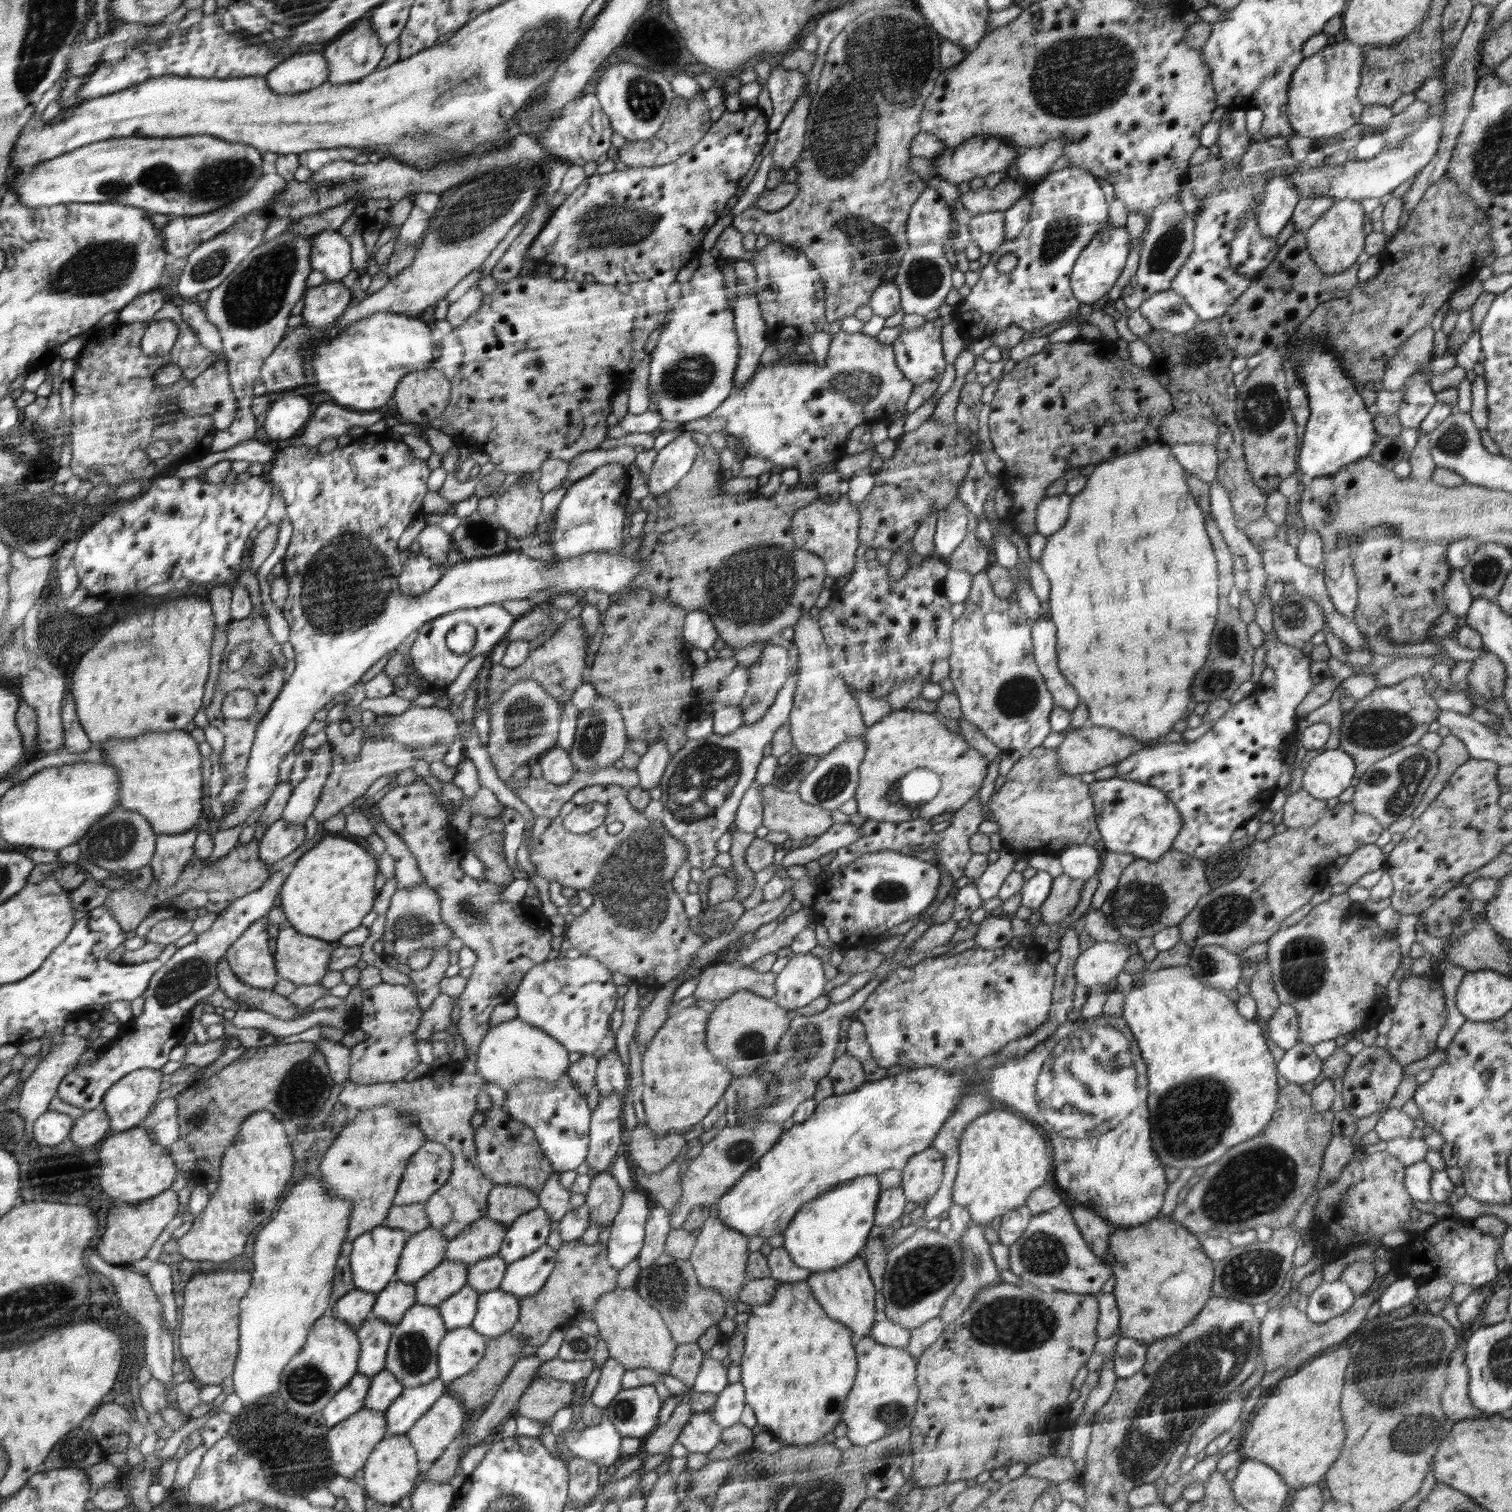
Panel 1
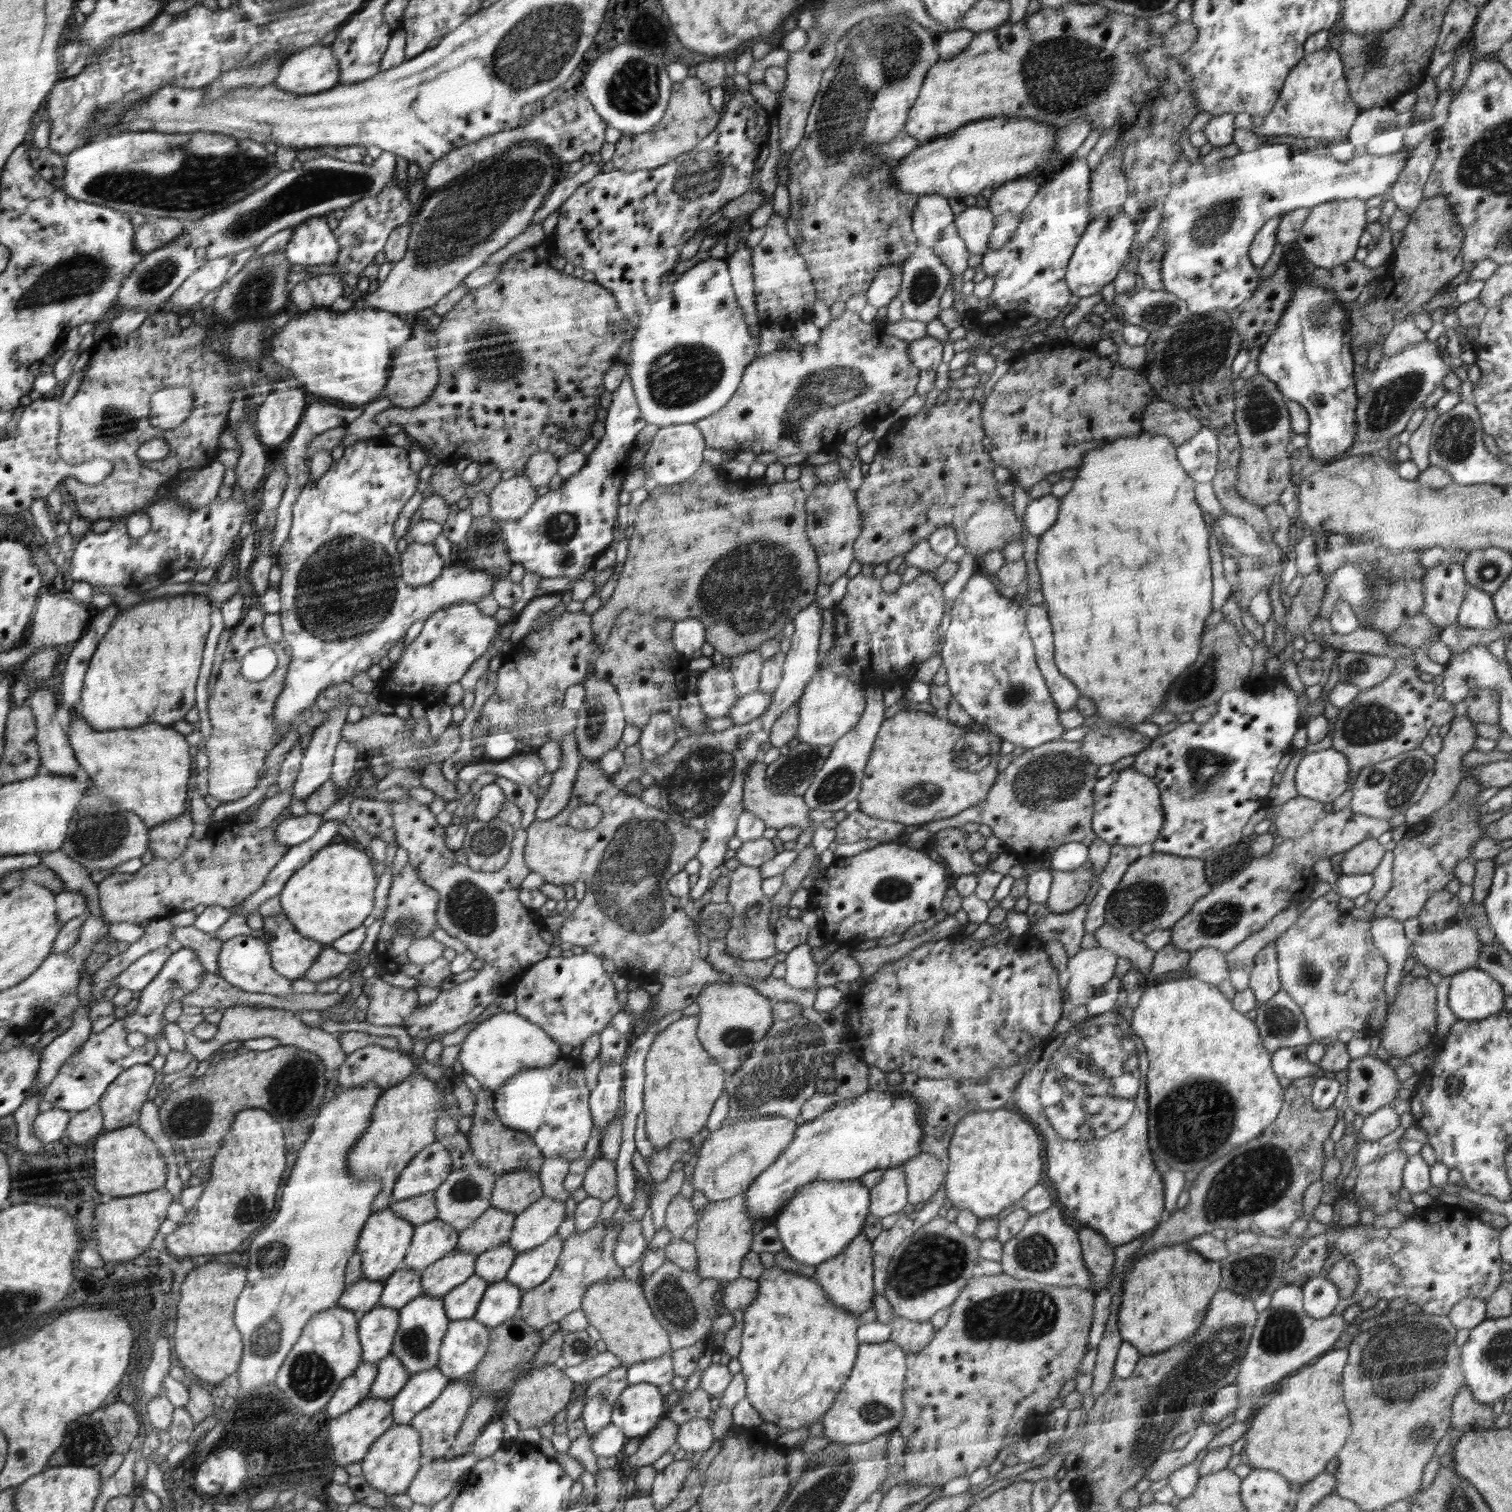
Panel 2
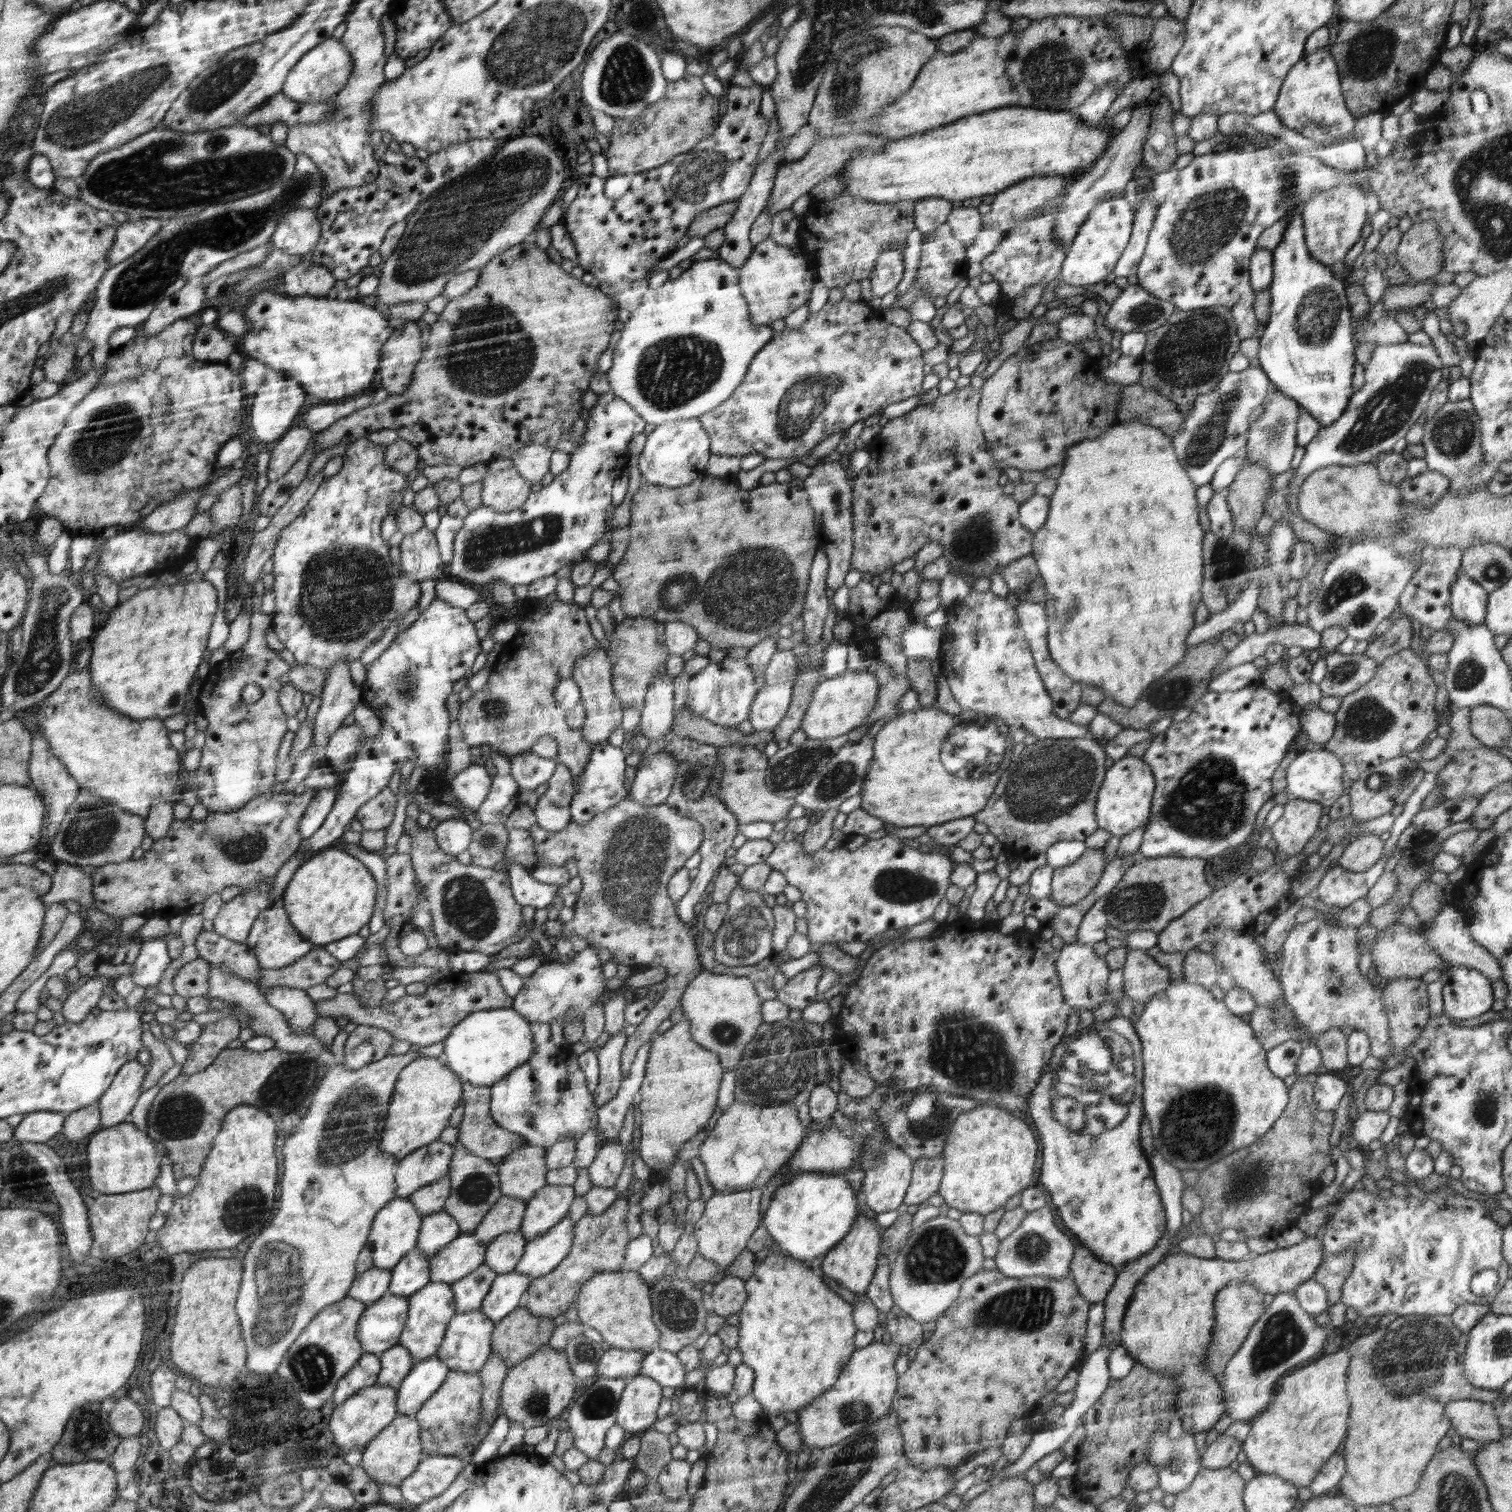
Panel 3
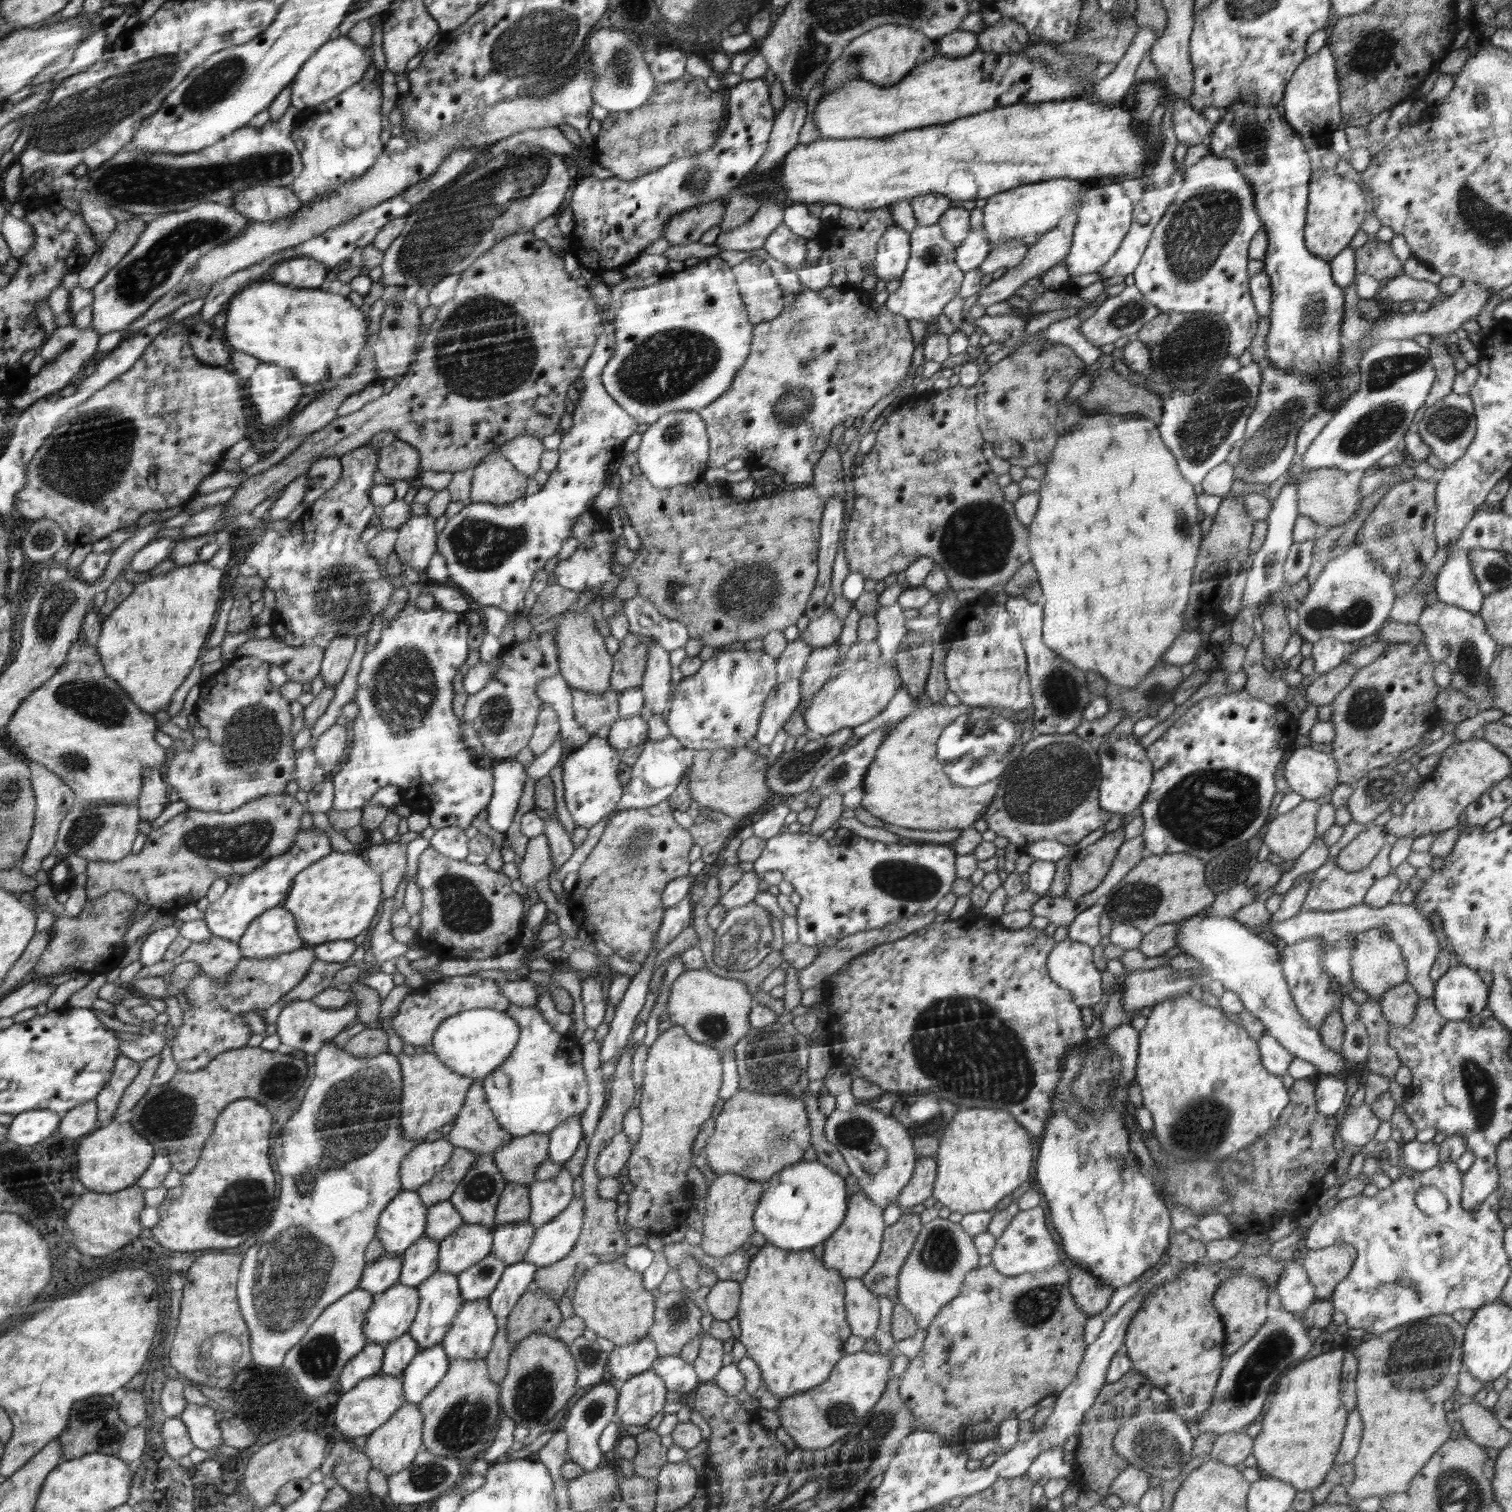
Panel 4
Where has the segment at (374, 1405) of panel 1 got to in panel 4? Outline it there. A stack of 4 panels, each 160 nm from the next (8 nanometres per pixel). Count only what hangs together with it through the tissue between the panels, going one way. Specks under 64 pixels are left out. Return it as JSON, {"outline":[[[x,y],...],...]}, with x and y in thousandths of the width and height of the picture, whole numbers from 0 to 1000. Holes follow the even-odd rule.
{"outline":[[[271,882],[257,888],[255,891],[253,908],[265,910],[277,894],[278,892]]]}

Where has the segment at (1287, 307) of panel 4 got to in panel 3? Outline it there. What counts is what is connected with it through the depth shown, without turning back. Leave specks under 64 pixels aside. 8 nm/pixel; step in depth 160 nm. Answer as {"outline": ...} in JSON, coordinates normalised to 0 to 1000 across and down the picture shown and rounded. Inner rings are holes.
{"outline":[[[856,136],[850,140],[853,144],[847,159],[842,165],[842,185],[840,187],[841,197],[840,212],[836,215],[833,222],[833,243],[839,248],[842,257],[855,263],[861,270],[874,280],[874,283],[881,280],[887,274],[890,274],[894,258],[894,248],[896,235],[897,231],[895,223],[896,212],[894,209],[894,202],[891,198],[889,187],[883,183],[880,177],[872,173],[864,165],[863,161],[863,149],[860,137]]]}

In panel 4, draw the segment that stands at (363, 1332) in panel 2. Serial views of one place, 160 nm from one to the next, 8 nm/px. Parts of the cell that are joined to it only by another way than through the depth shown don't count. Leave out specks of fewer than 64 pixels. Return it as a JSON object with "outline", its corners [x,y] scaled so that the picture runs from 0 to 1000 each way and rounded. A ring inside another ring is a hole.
{"outline":[[[266,849],[248,856],[247,862],[244,866],[241,876],[243,888],[255,891],[257,888],[270,882],[274,876],[278,861],[276,851]]]}

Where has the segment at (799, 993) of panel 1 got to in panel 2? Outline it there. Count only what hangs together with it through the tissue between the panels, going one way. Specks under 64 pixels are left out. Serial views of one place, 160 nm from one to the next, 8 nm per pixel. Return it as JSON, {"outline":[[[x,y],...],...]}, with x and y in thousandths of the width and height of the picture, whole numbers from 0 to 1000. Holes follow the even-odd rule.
{"outline":[[[530,624],[520,630],[520,643],[519,648],[528,655],[534,655],[540,653],[540,645],[542,639],[538,637],[536,632],[536,626],[534,624]]]}

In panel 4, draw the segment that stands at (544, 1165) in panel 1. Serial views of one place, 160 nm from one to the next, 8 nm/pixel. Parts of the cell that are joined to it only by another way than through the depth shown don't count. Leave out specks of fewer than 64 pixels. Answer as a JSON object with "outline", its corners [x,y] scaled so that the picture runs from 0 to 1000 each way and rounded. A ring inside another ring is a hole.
{"outline":[[[315,714],[309,723],[308,730],[302,739],[300,746],[296,751],[296,754],[301,759],[315,761],[316,763],[325,765],[332,757],[335,757],[339,754],[338,749],[330,745],[327,736],[322,729],[322,723],[319,720],[319,715]]]}

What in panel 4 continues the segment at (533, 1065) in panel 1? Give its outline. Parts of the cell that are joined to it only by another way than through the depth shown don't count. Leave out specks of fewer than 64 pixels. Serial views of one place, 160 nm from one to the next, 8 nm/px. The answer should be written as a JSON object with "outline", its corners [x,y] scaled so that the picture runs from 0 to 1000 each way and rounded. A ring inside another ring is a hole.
{"outline":[[[327,667],[308,668],[298,672],[286,685],[282,694],[302,710],[319,714],[330,707],[341,696],[344,688],[344,677],[337,671]]]}

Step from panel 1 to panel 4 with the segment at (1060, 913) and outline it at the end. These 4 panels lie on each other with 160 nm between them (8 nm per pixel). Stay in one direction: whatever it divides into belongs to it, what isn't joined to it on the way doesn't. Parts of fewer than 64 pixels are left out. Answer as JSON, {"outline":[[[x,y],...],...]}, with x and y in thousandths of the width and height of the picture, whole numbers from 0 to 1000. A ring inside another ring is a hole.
{"outline":[[[738,548],[714,562],[708,571],[708,581],[704,593],[712,595],[722,590],[733,577],[741,559],[744,556],[744,549]]]}

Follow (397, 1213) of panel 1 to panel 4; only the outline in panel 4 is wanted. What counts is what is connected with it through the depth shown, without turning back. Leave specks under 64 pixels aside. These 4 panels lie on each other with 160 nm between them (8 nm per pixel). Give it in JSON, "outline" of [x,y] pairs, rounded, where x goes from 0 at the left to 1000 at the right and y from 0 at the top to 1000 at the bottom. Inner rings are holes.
{"outline":[[[301,759],[298,767],[282,784],[274,788],[284,800],[289,795],[296,794],[317,765],[315,761]]]}

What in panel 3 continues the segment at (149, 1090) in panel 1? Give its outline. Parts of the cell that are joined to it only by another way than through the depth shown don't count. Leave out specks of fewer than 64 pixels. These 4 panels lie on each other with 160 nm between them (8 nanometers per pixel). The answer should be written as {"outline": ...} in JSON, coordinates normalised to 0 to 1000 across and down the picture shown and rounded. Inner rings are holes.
{"outline":[[[91,701],[85,702],[81,708],[77,710],[71,722],[65,729],[68,737],[66,748],[73,747],[84,741],[84,738],[91,730],[94,725],[94,718],[99,709],[98,704]]]}

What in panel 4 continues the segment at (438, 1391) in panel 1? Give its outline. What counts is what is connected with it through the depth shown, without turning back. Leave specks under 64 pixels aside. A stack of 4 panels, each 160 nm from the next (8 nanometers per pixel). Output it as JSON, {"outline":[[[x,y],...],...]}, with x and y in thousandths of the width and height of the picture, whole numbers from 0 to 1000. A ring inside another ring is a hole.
{"outline":[[[287,890],[279,892],[266,908],[270,928],[276,929],[294,911],[298,899],[294,892]]]}

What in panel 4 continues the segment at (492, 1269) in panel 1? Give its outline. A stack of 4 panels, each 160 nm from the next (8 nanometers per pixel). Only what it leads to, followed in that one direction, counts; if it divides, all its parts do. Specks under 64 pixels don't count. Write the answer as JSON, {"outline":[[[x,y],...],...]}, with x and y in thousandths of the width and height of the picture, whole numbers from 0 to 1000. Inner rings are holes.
{"outline":[[[349,808],[327,811],[325,829],[336,837],[347,834],[353,823],[354,813]]]}

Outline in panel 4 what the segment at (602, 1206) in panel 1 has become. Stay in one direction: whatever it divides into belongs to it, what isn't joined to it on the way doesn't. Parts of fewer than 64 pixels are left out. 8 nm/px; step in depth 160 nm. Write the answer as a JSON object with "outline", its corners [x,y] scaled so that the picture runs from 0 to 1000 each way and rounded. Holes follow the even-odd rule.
{"outline":[[[413,749],[407,750],[401,759],[396,763],[394,774],[397,779],[409,778],[412,779],[415,768],[417,766],[419,759],[415,755],[415,751]]]}

